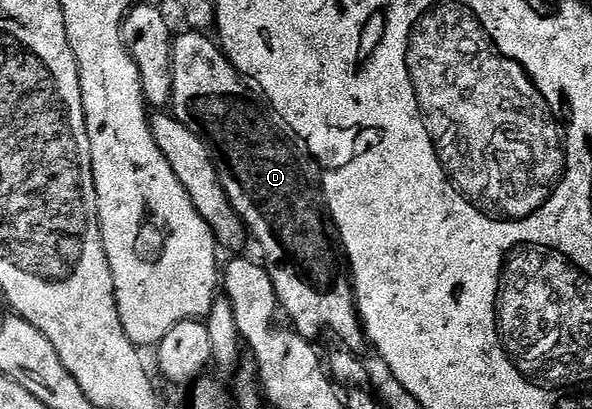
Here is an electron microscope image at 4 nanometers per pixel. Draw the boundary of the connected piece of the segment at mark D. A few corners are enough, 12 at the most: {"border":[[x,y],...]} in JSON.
{"border":[[209,34],[170,107],[216,160],[303,339],[368,340],[281,119]]}

